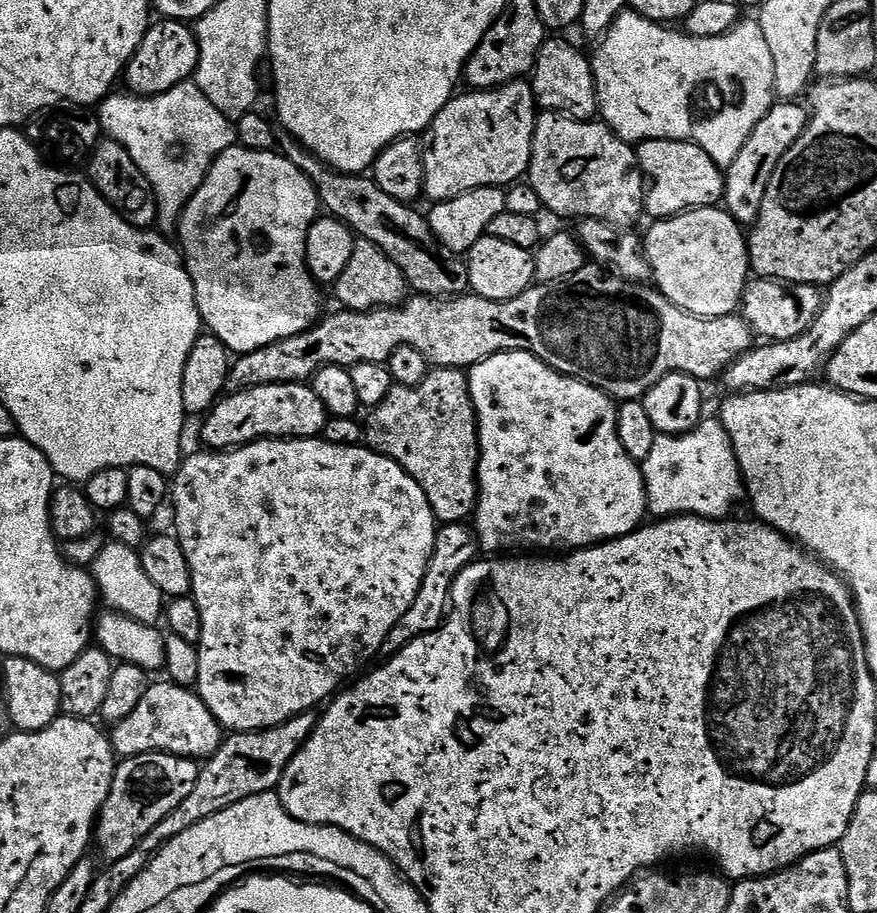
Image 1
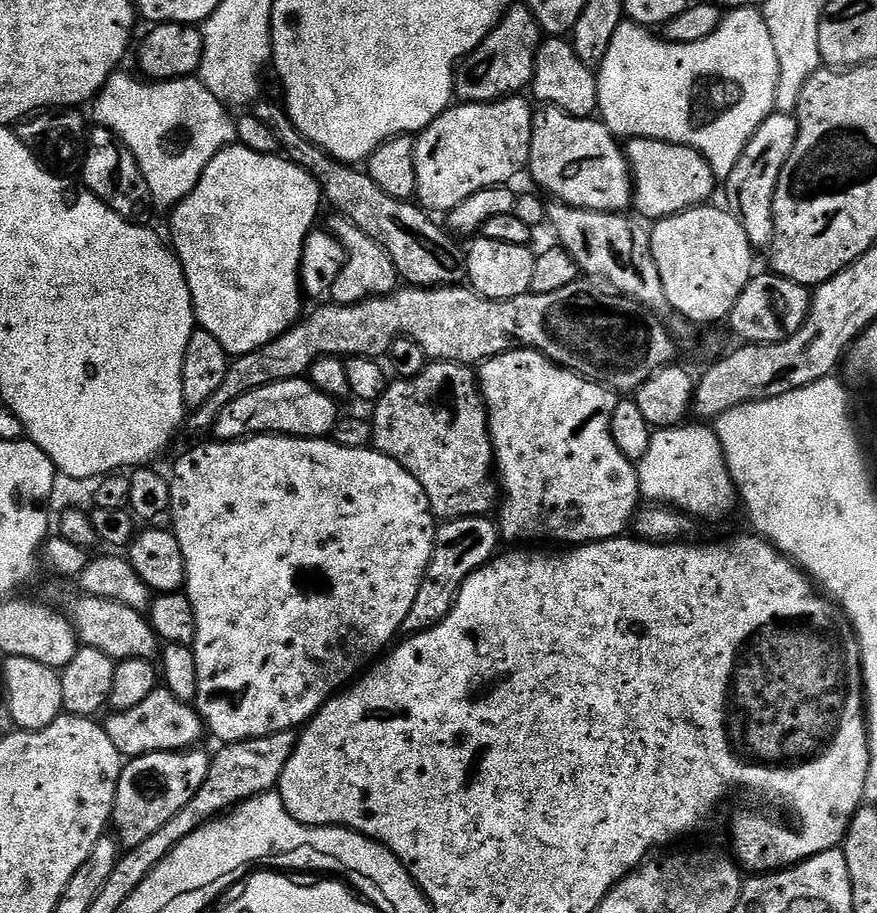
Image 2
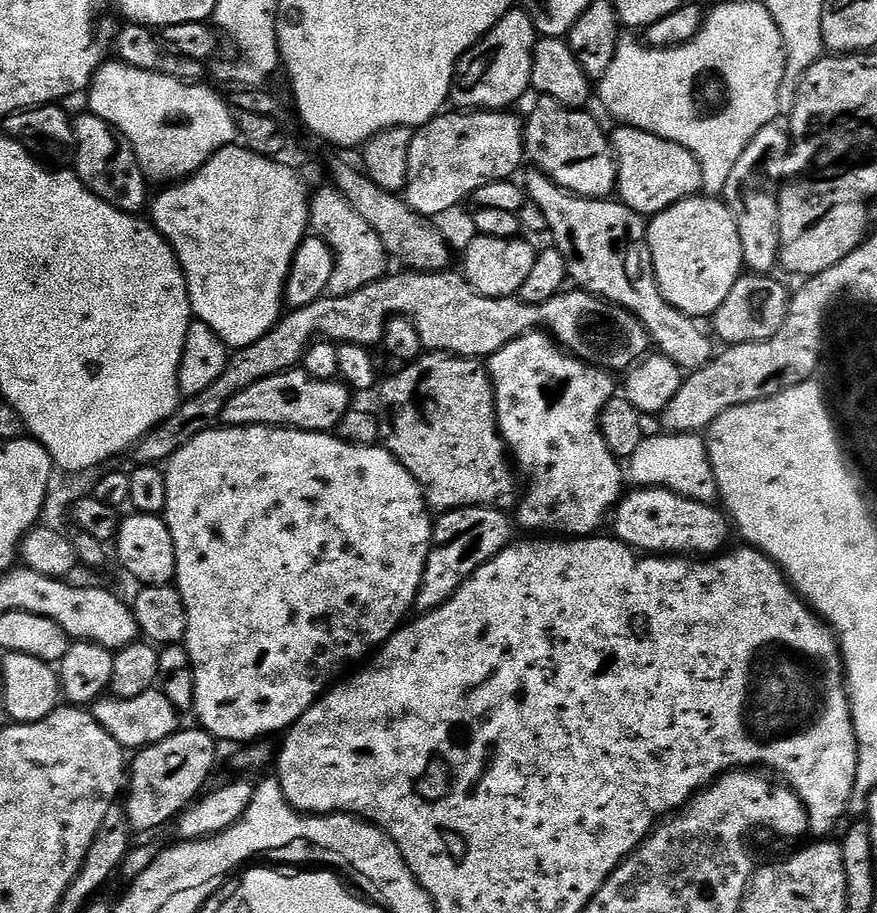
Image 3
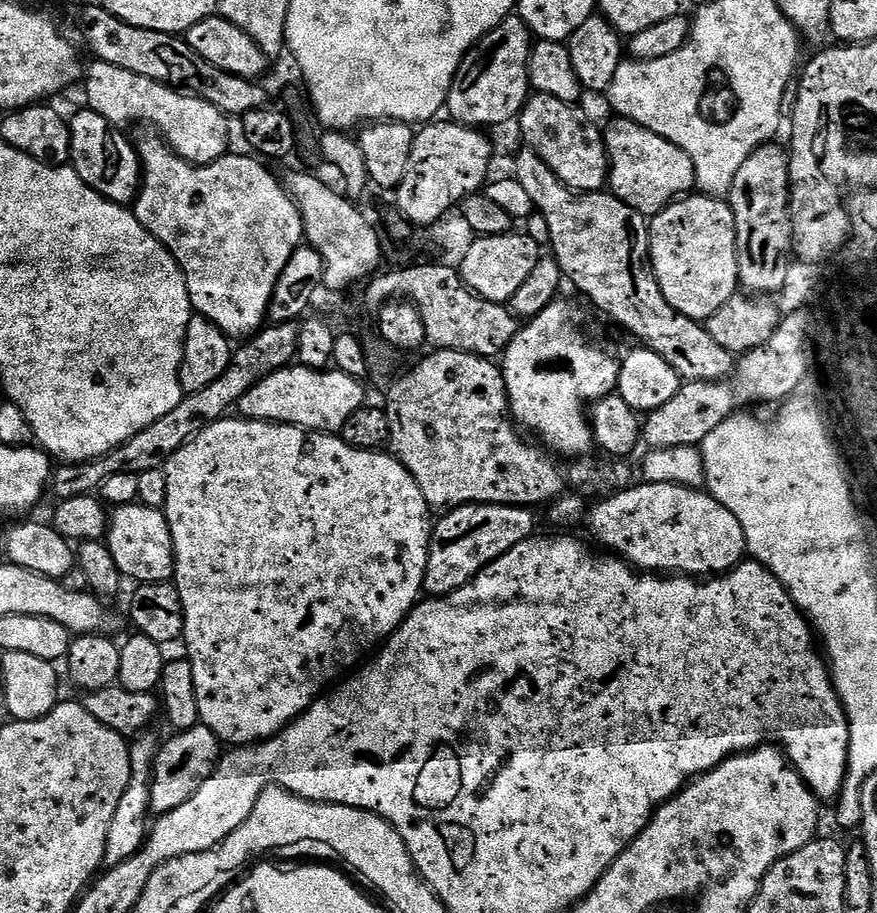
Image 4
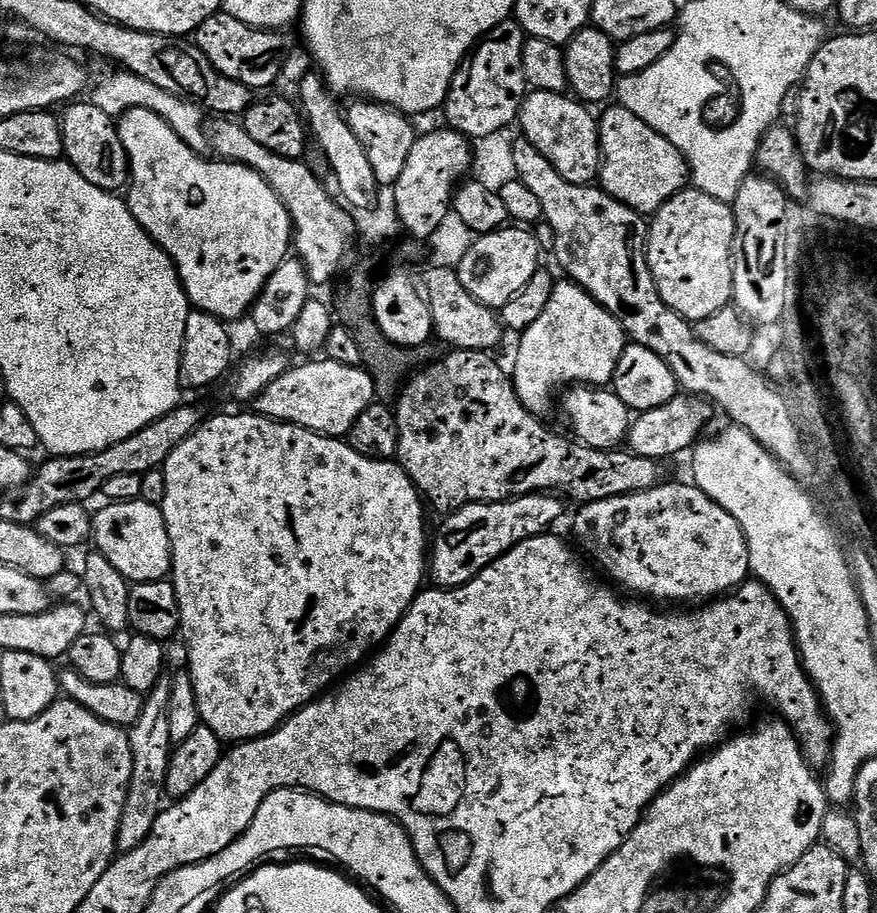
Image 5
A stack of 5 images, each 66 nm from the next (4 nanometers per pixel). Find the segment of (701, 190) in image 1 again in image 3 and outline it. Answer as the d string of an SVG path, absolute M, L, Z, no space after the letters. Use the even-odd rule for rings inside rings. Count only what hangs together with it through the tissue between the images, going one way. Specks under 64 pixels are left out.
M617 127L611 133L616 156L618 199L638 215L651 218L683 200L691 200L704 187L702 166L690 150L637 128Z

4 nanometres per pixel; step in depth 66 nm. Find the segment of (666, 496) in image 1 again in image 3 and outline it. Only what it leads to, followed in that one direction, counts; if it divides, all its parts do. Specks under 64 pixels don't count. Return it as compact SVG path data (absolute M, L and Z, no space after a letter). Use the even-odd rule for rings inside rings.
M663 433L647 435L642 445L629 457L628 476L638 488L664 488L692 501L713 505L719 499L713 466L709 460L707 441L695 433Z

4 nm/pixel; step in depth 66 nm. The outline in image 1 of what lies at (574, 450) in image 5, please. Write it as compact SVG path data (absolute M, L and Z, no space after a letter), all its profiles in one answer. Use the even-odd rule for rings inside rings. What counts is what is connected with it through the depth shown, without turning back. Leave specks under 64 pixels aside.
M432 368L428 377L418 386L393 386L388 397L371 409L367 416L368 420L363 421L364 444L373 452L398 462L398 466L402 466L402 470L406 470L406 474L410 474L410 478L414 478L414 482L422 486L430 502L430 510L434 510L441 525L465 523L475 513L476 497L480 494L480 485L476 482L480 435L467 371L458 368Z

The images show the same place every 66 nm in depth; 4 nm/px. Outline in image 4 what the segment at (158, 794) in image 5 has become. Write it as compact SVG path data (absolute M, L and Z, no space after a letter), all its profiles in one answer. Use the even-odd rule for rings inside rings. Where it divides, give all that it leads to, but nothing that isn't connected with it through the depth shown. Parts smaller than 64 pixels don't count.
M155 731L140 733L129 743L130 750L130 782L126 786L126 794L118 802L118 810L114 810L114 819L110 822L110 830L106 834L106 848L104 850L103 867L105 869L118 866L126 862L126 858L134 858L138 850L143 848L150 831L150 813L152 803L152 769L156 767L156 756L160 753L161 737L155 736Z

